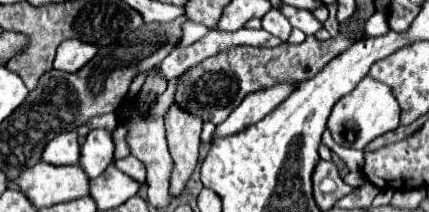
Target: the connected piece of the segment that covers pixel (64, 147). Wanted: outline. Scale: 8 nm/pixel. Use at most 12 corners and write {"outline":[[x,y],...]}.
{"outline":[[75,131],[53,137],[43,161],[51,165],[79,163]]}

